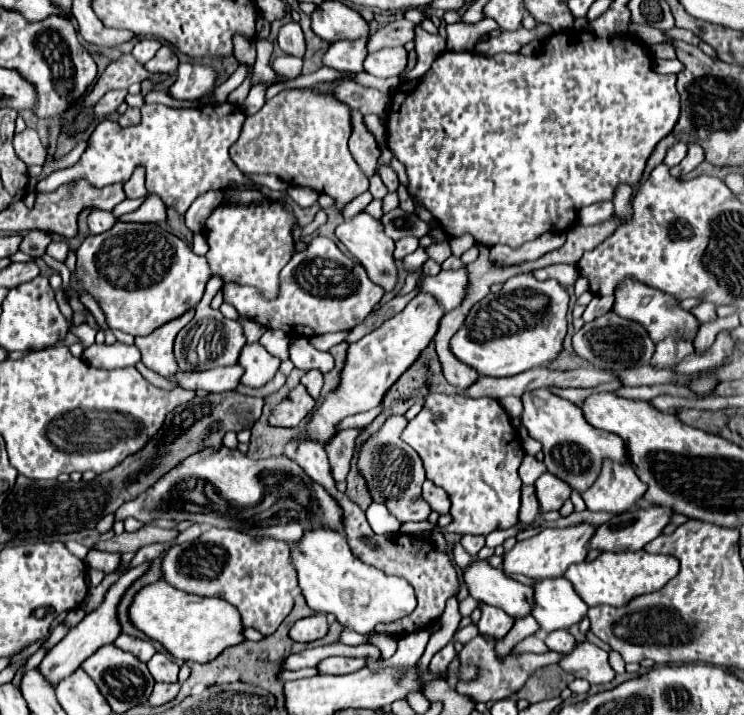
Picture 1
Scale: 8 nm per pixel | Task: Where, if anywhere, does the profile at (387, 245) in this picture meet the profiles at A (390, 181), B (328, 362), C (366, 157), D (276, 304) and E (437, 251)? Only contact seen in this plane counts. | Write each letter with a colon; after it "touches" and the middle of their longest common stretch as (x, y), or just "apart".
A: apart
B: apart
C: apart
D: touches (368, 274)
E: apart

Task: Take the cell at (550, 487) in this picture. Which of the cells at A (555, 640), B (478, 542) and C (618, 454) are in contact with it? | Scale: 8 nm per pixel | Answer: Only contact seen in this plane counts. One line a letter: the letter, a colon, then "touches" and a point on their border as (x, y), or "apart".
A: apart
B: apart
C: touches (560, 478)

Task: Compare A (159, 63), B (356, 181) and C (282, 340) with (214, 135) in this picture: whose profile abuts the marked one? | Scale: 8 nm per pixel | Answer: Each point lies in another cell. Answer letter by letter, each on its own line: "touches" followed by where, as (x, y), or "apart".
A: apart
B: touches (232, 145)
C: apart

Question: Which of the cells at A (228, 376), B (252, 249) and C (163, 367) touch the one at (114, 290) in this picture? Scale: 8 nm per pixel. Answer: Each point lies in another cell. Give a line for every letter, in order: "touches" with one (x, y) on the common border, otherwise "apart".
A: apart
B: touches (208, 266)
C: touches (164, 323)

